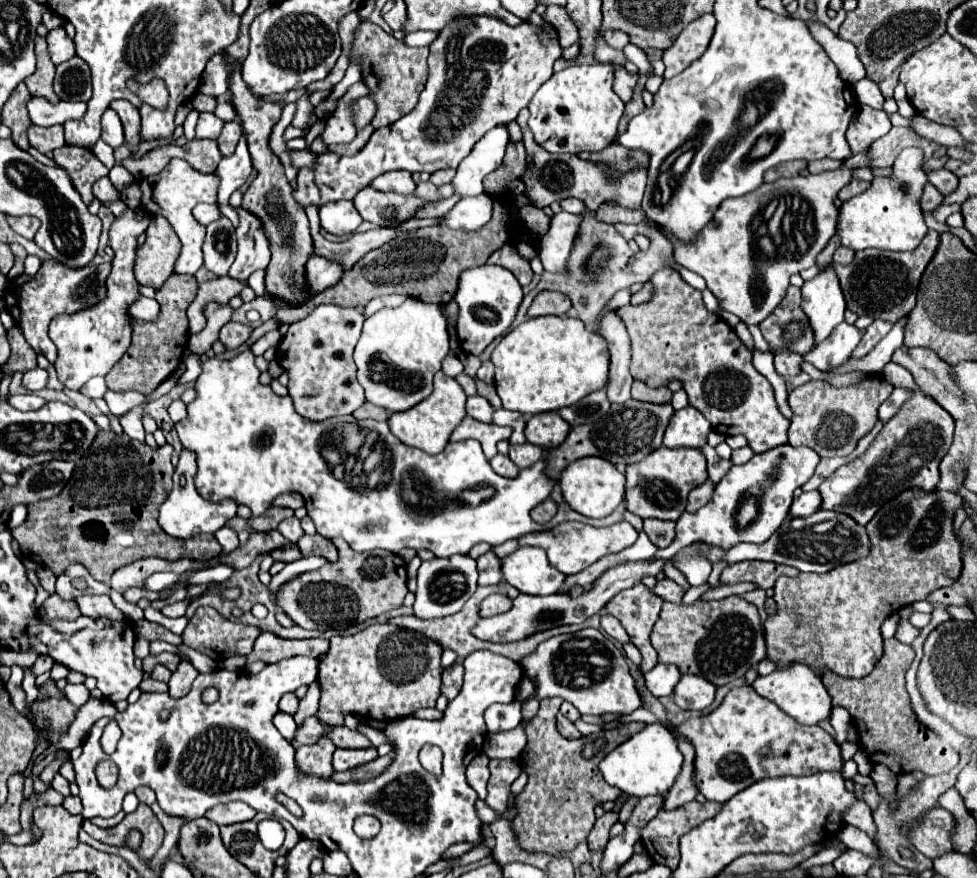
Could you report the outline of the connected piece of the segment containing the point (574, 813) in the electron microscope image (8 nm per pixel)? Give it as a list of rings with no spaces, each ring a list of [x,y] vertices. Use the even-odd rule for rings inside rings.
[[[559,697],[542,701],[538,715],[534,715],[524,727],[528,743],[520,755],[520,765],[528,773],[528,783],[516,797],[518,815],[512,821],[512,829],[516,833],[516,843],[530,853],[558,855],[572,851],[578,843],[586,841],[596,821],[594,807],[602,801],[614,801],[622,793],[604,781],[598,763],[612,749],[646,727],[646,723],[622,723],[614,729],[600,731],[598,735],[588,735],[586,743],[584,739],[566,739],[556,729],[556,715],[562,702]],[[584,745],[586,753],[582,753]]]

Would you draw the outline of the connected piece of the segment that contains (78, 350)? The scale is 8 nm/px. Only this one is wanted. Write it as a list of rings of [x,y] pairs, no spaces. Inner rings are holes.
[[[126,209],[109,230],[109,246],[114,250],[112,271],[106,279],[106,297],[88,309],[76,313],[56,315],[50,323],[50,339],[58,347],[58,359],[54,361],[58,379],[68,389],[80,389],[96,375],[106,377],[114,363],[126,353],[132,339],[132,317],[128,307],[140,299],[140,283],[134,277],[136,261],[136,237],[145,233],[150,225],[150,215],[142,209]]]

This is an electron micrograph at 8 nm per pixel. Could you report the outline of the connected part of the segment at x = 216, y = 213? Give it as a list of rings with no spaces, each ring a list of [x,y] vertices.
[[[200,203],[194,207],[194,217],[196,221],[200,221],[202,225],[210,225],[212,221],[216,221],[220,217],[220,207],[214,203],[214,205],[206,205],[206,203]]]

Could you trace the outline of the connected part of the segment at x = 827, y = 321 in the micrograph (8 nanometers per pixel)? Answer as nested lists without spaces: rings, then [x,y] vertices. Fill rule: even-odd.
[[[834,267],[820,271],[802,285],[802,311],[814,331],[814,345],[828,339],[836,325],[844,321],[846,303]]]

